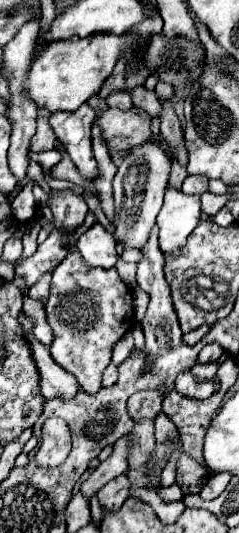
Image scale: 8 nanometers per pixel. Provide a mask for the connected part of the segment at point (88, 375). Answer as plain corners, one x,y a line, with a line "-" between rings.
77,250
69,252
67,258
53,270
51,290
45,302
47,322
53,330
51,356
61,368
77,378
81,390
87,394
97,394
103,370
111,364
111,350
115,342
135,326
131,300
131,288
125,282
121,284
115,268
89,268

